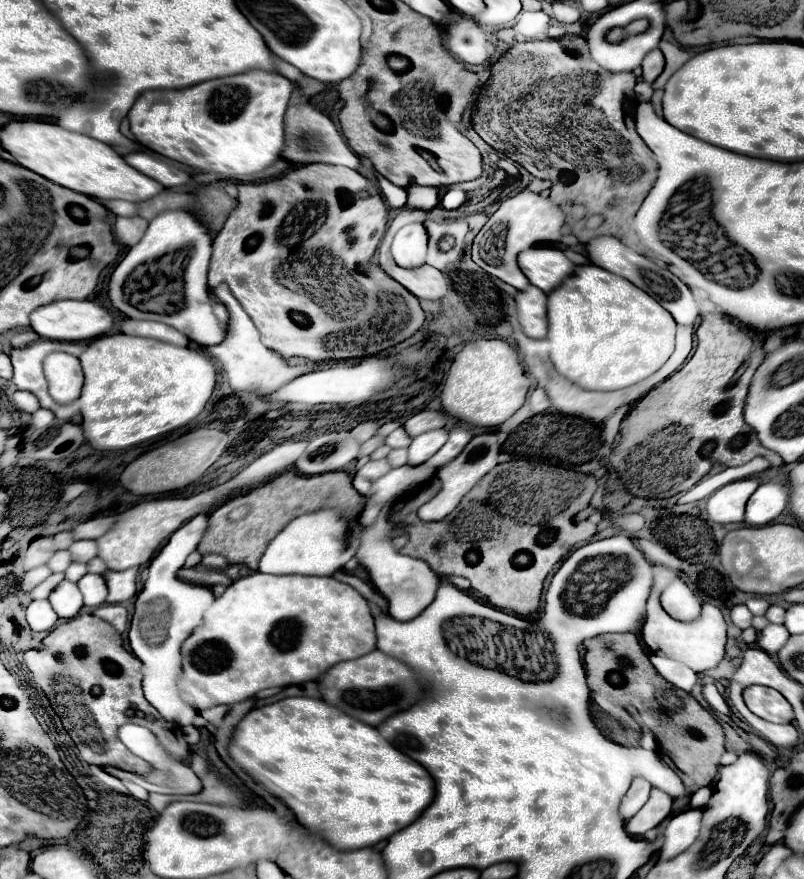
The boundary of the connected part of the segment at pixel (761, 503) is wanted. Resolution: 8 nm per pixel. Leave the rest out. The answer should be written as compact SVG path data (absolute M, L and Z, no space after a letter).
M782 478L768 480L756 488L746 504L746 522L750 526L770 524L788 504L788 484Z

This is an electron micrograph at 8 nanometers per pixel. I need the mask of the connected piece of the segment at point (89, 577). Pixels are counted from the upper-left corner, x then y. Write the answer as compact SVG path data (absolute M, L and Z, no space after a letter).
M86 574L84 578L80 578L78 588L82 590L86 606L96 608L96 606L100 606L100 604L106 602L108 588L106 588L106 582L102 580L100 574Z

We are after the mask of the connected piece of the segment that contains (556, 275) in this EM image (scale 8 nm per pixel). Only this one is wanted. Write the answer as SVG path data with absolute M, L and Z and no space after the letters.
M536 246L524 250L518 256L518 264L526 278L546 294L556 290L564 278L572 276L576 268L576 264L568 260L560 248L550 246Z

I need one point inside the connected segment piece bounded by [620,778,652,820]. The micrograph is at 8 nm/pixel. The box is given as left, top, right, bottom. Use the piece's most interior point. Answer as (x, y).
(637, 794)

